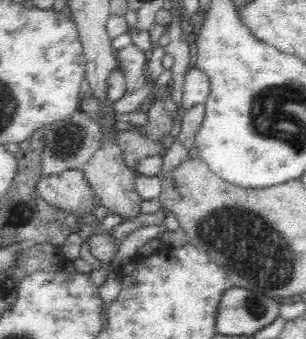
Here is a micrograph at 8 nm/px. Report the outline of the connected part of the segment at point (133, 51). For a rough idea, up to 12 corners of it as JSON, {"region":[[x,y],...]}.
{"region":[[133,43],[115,50],[126,79],[126,95],[148,81],[143,73],[149,56]]}

